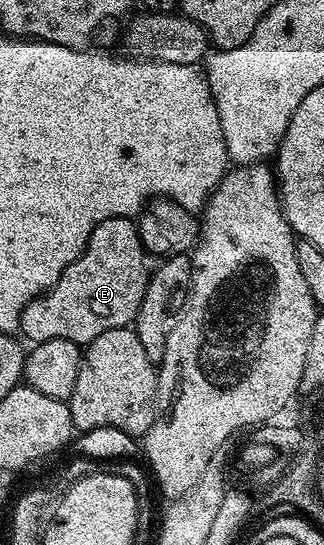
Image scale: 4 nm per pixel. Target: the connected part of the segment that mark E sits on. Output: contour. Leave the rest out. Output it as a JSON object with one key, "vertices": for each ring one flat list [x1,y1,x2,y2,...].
{"vertices":[[114,216,101,222,93,230,85,250,65,269,51,291,25,306,19,319,19,332,27,335,32,345,65,338,86,346,97,334,105,334,105,330,134,325,149,279,146,259,134,219]]}

